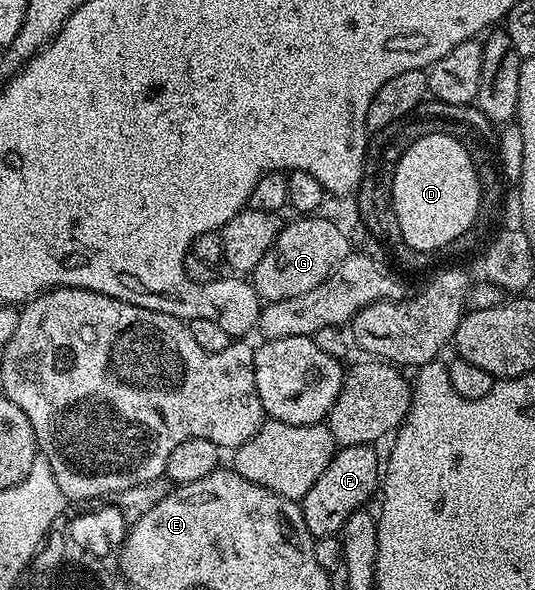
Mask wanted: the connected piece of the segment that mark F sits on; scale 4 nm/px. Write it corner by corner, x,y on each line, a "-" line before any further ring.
374,445
345,446
336,449
329,460
325,472
317,476
317,484
305,492
301,499
305,528
309,528
312,538
334,538
342,531
345,520
368,505
371,497
376,497
381,486
381,454

